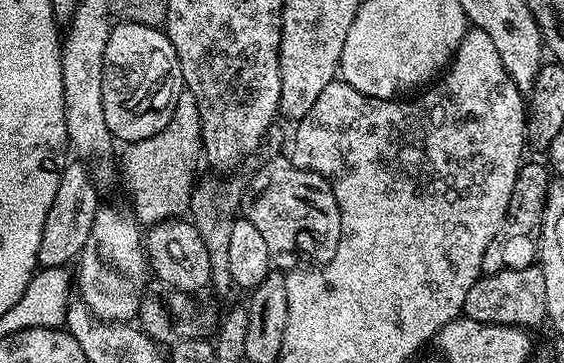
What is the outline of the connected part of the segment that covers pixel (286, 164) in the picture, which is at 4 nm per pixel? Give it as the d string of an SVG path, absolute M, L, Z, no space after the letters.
M288 156L277 157L269 161L253 177L253 194L243 201L244 220L255 223L255 227L267 242L270 258L276 259L278 270L288 271L298 264L297 249L313 253L314 262L324 263L332 259L341 245L341 212L339 203L333 194L330 178L322 173L312 173L309 169L299 169Z

